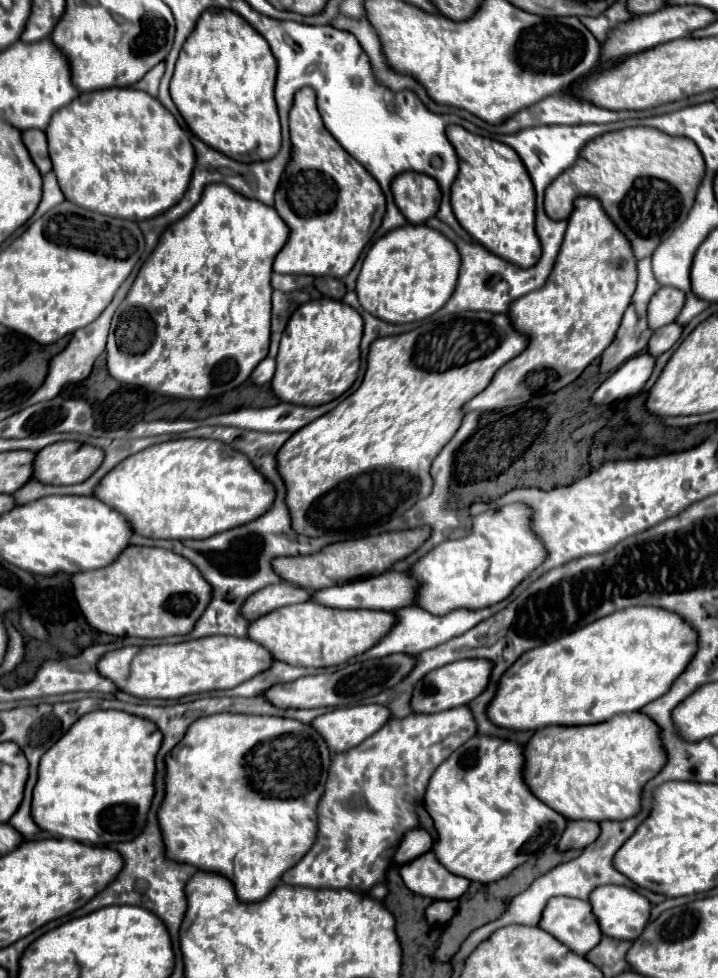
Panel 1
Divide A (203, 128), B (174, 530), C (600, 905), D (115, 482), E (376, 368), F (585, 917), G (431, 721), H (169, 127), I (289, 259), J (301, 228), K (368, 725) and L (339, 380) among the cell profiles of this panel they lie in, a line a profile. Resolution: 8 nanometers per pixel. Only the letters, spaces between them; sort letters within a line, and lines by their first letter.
A
B D
C
E
F
G
H
I J
K
L

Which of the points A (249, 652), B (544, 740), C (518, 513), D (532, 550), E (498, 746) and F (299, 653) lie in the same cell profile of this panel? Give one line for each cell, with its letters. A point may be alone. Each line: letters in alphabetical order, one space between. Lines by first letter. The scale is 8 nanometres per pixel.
A
B
C D
E
F

